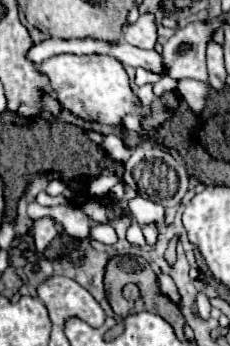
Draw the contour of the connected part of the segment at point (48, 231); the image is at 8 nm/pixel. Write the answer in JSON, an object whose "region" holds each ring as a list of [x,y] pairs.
{"region":[[[36,219],[34,221],[36,231],[34,231],[34,239],[36,239],[36,249],[42,253],[48,243],[56,237],[56,229],[54,229],[54,221],[52,219]]]}

